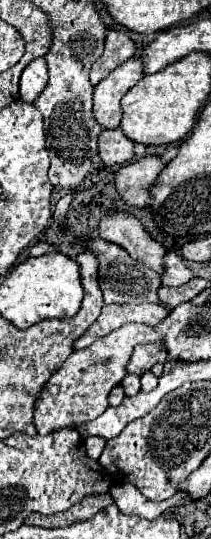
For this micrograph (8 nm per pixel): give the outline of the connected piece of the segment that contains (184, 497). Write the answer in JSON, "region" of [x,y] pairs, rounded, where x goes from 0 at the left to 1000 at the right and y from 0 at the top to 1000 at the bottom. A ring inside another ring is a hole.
{"region":[[[564,896],[536,900],[526,918],[545,922],[545,937],[592,955],[649,955],[678,963],[744,963],[791,944],[867,935],[919,933],[882,913],[844,911],[820,922],[763,931],[697,929],[630,900]]]}

